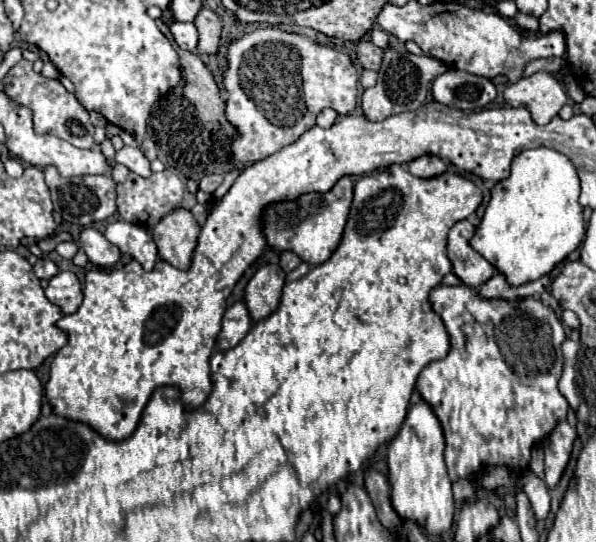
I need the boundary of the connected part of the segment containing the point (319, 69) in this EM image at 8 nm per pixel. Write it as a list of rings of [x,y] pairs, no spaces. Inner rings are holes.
[[[270,27],[270,29],[258,29],[258,31],[252,31],[240,39],[236,39],[230,49],[228,49],[228,71],[224,75],[224,85],[226,85],[226,91],[228,91],[228,101],[226,101],[226,117],[230,119],[230,123],[240,131],[240,137],[232,143],[232,159],[238,161],[238,163],[254,163],[254,161],[260,161],[260,159],[266,159],[270,155],[274,155],[276,151],[280,151],[282,147],[294,143],[304,131],[312,129],[316,125],[316,115],[324,109],[324,107],[330,107],[334,109],[338,115],[348,115],[354,111],[356,107],[356,95],[358,95],[358,73],[350,61],[348,55],[340,53],[340,51],[334,51],[326,45],[318,45],[316,41],[310,41],[308,37],[302,37],[302,35],[294,35],[294,33],[286,33],[282,29],[276,29],[276,27]]]

